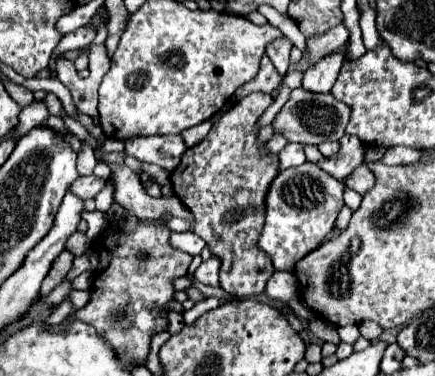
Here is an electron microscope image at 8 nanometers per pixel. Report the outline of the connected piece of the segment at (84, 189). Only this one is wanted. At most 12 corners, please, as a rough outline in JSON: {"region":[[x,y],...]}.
{"region":[[96,175],[80,177],[70,191],[80,199],[94,199],[106,185]]}

